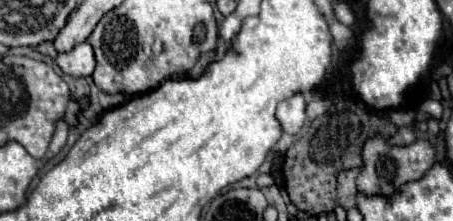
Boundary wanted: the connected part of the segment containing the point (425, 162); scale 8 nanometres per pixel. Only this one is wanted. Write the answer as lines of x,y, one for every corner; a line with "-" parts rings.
375,136
371,140
367,140
367,144
363,146
363,170
357,176
357,190
365,196
393,196
397,194
399,186
411,182
411,180
419,180
423,178
423,174
427,170
433,168
435,164
435,150
431,148
431,144
427,140
415,140
409,146
389,146
387,140
383,140
381,136

